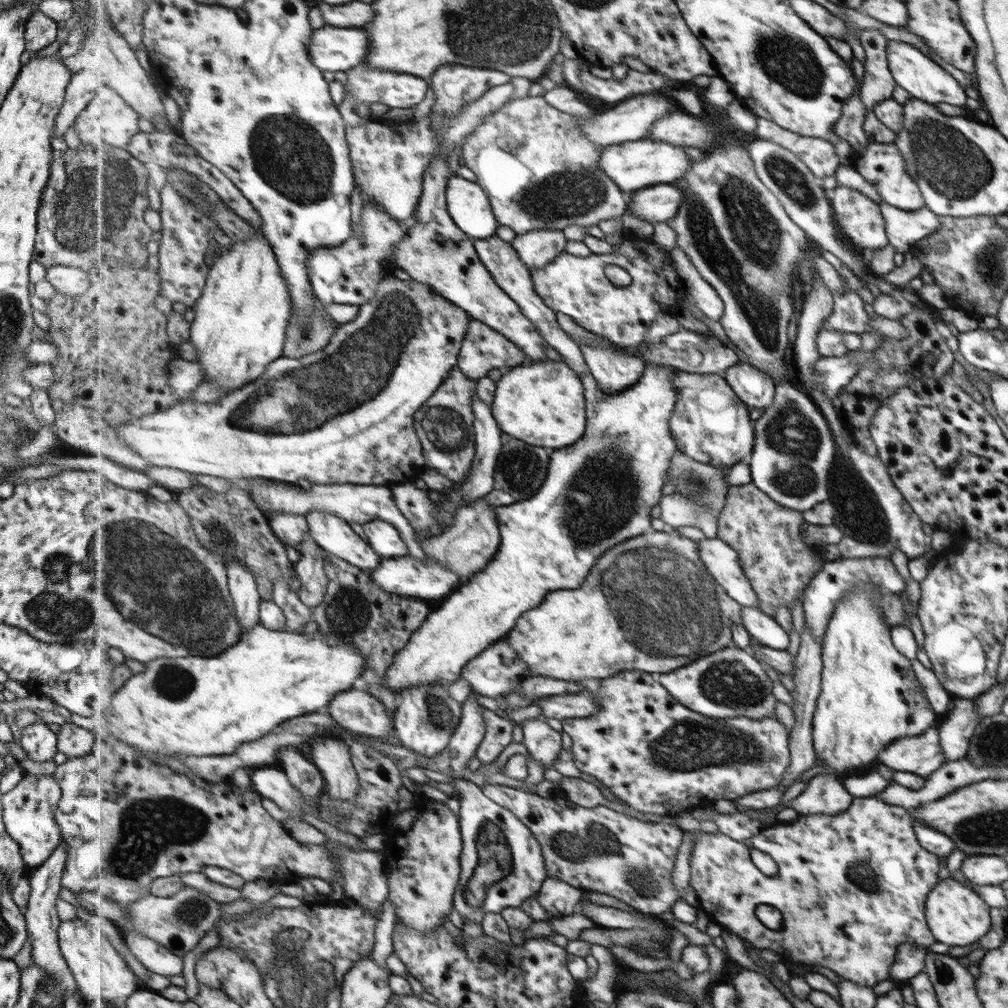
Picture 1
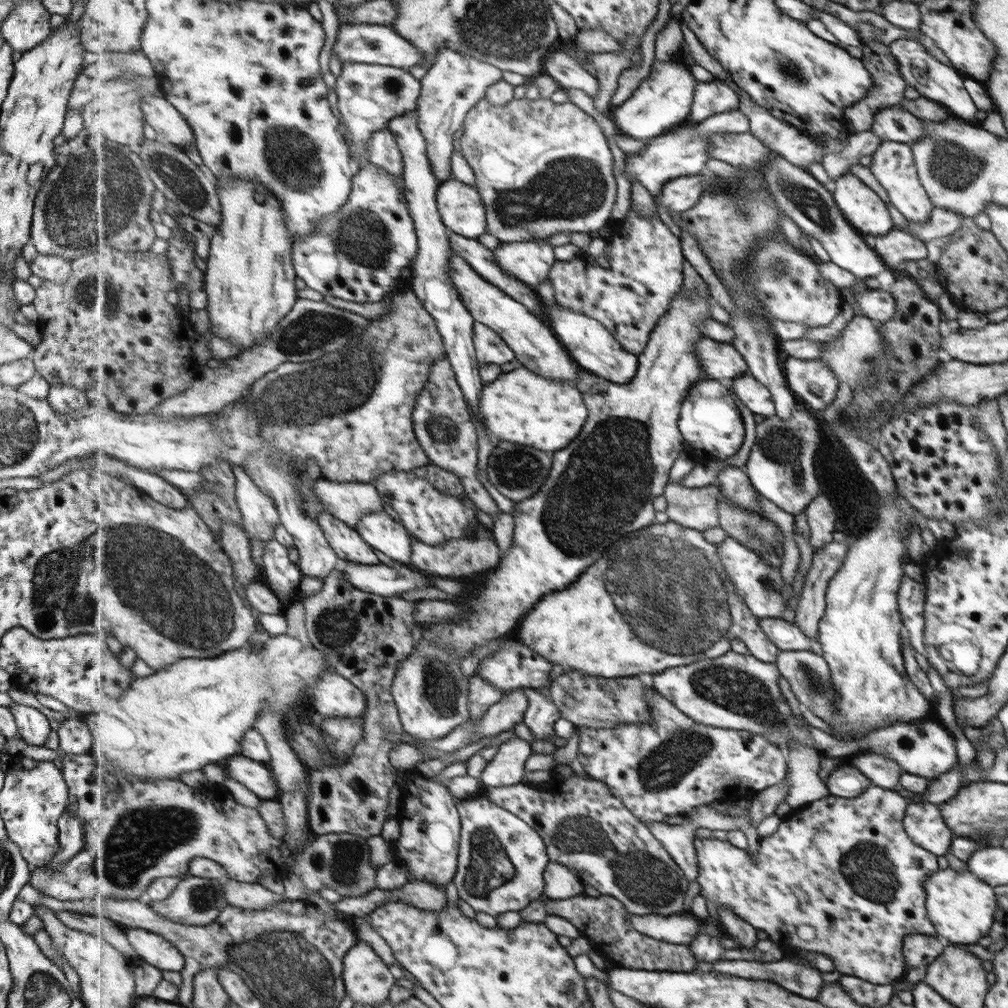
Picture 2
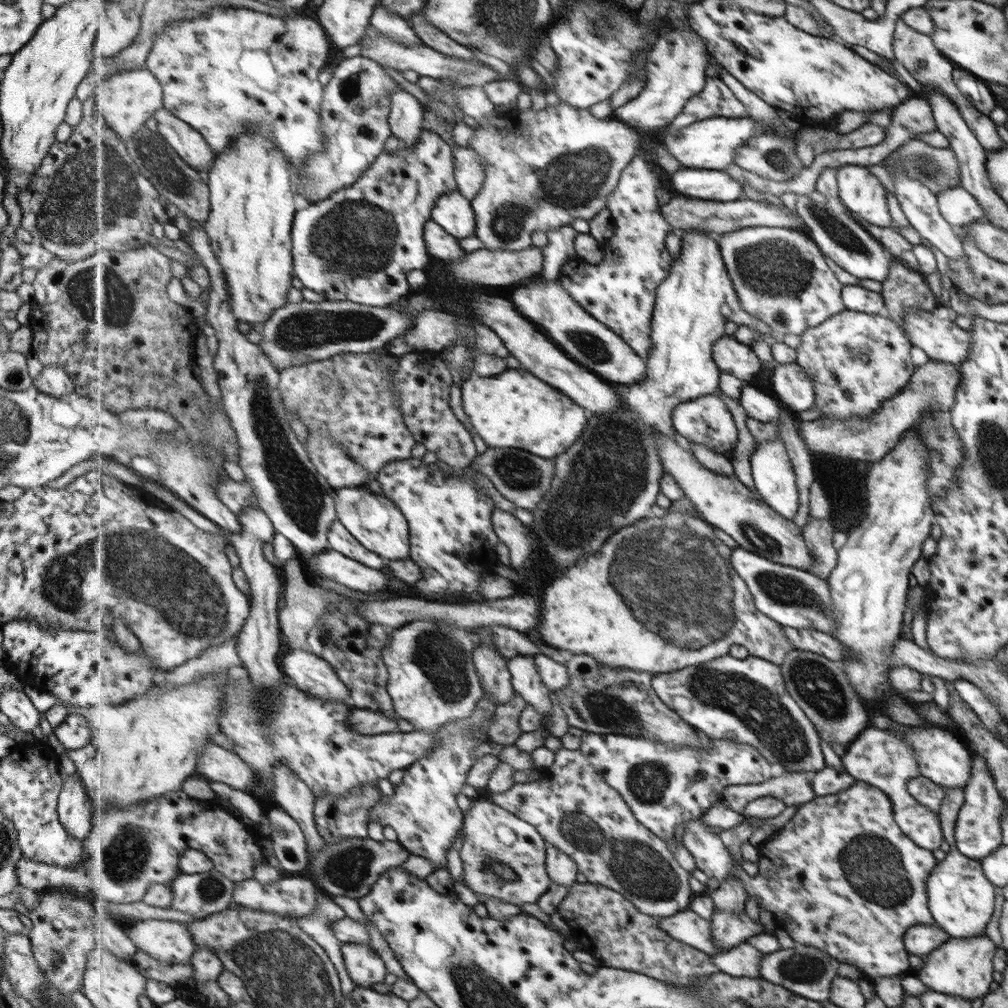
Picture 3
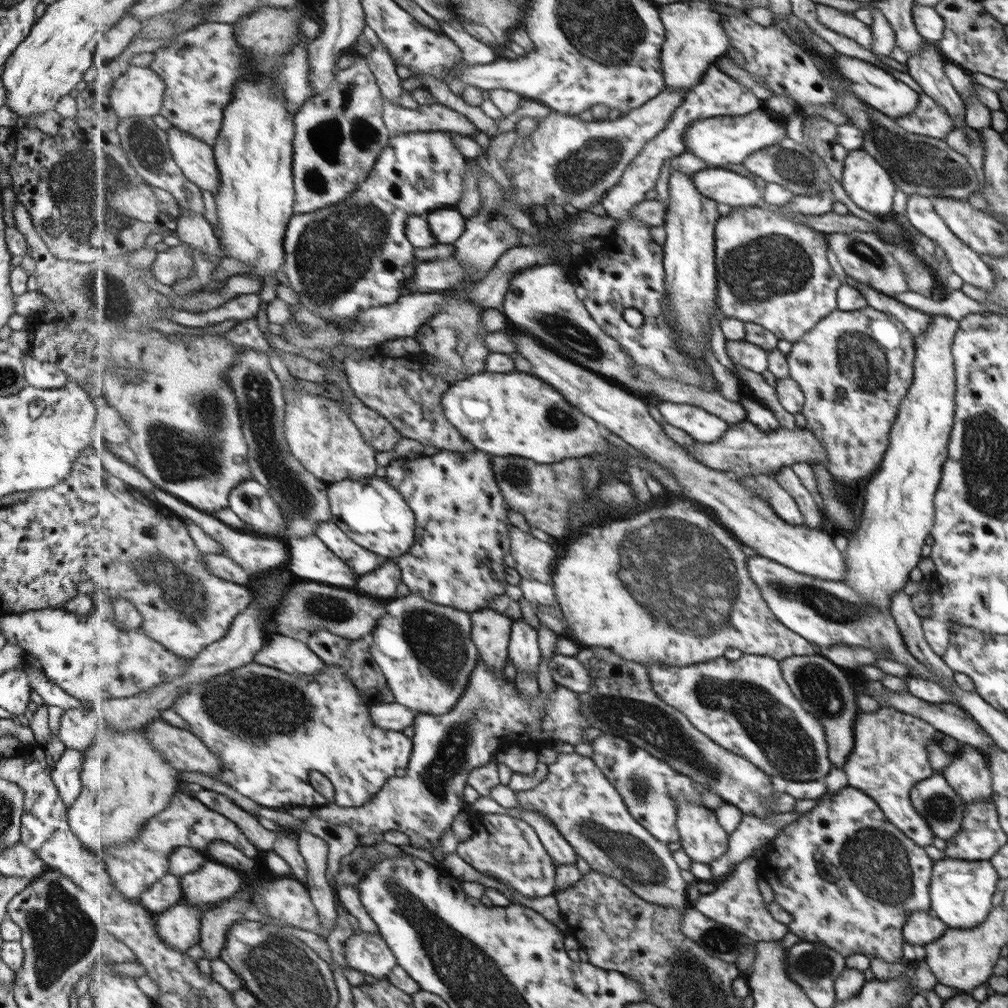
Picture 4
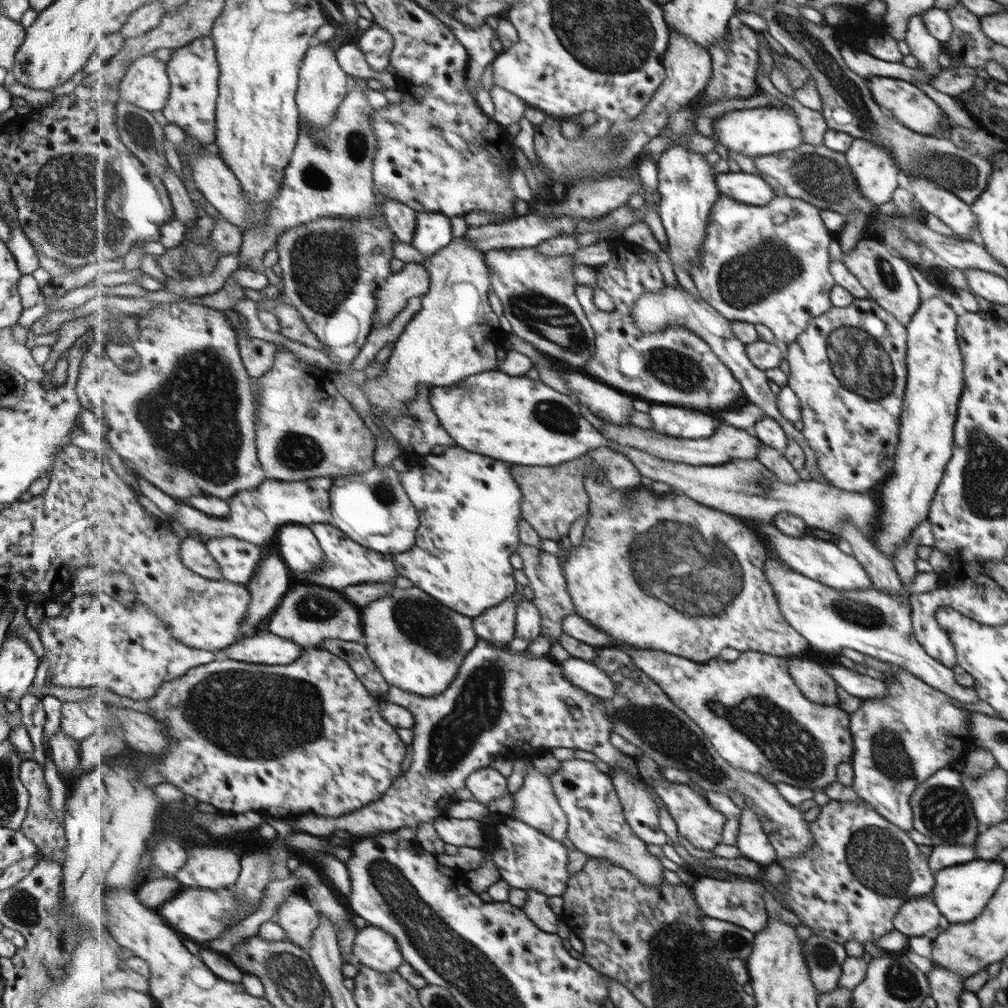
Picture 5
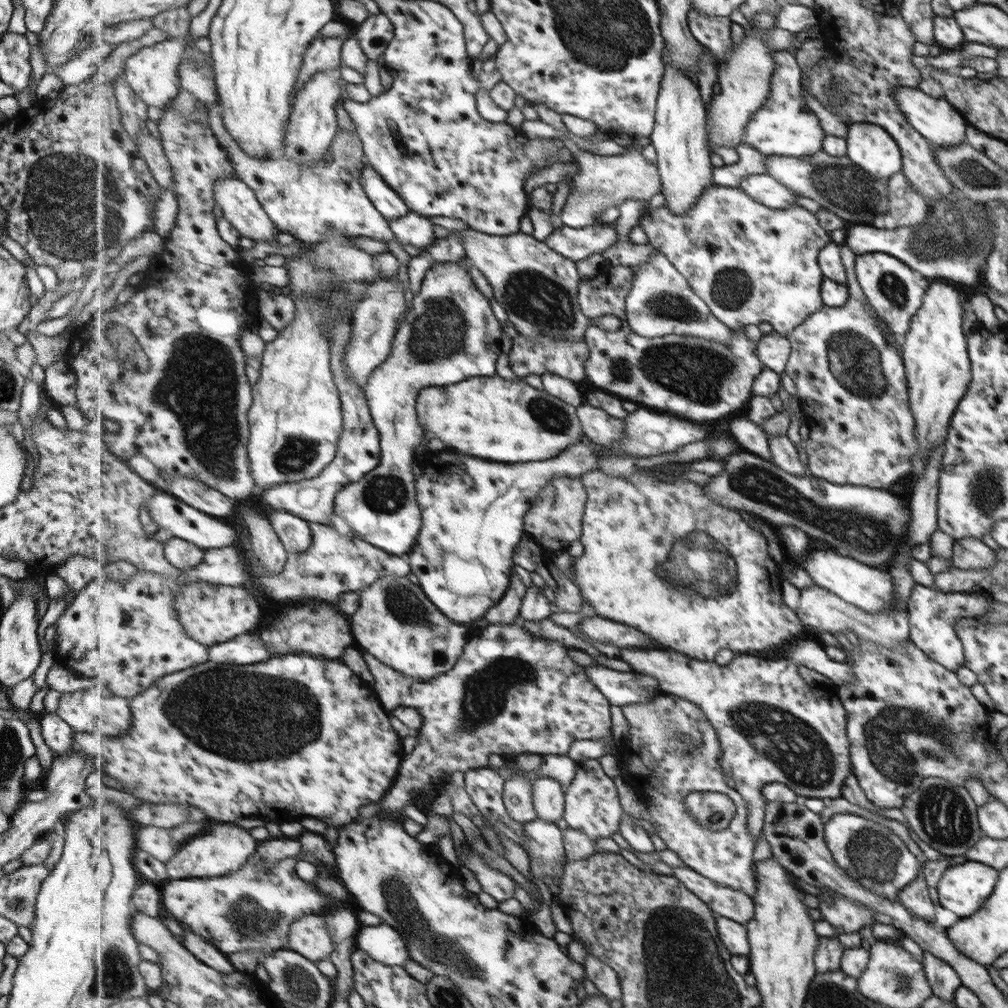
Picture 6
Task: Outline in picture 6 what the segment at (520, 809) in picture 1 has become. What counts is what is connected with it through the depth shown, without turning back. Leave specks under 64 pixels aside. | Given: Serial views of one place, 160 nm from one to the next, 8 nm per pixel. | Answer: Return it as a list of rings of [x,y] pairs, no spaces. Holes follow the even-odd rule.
[[[588,758],[581,761],[573,782],[566,788],[566,811],[564,820],[568,826],[589,836],[593,843],[607,839],[621,832],[622,818],[625,816],[619,802],[619,792],[615,782],[601,768],[599,760]]]

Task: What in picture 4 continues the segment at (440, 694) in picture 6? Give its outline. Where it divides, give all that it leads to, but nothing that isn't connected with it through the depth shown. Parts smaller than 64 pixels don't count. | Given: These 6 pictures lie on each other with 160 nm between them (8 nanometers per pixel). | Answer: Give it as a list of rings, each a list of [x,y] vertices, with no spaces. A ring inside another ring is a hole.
[[[482,660],[478,661],[478,668],[470,678],[470,686],[463,694],[462,700],[449,714],[435,716],[434,714],[417,714],[414,723],[414,753],[411,755],[410,764],[406,775],[393,777],[375,795],[373,800],[368,800],[363,806],[342,807],[331,804],[327,807],[315,808],[314,814],[334,825],[348,826],[356,830],[359,836],[367,834],[385,834],[388,830],[399,830],[409,836],[411,845],[425,847],[427,842],[441,844],[445,833],[453,826],[455,816],[459,816],[466,806],[463,792],[467,788],[468,778],[472,770],[485,766],[496,756],[495,752],[503,744],[529,744],[539,742],[540,746],[551,747],[555,742],[567,742],[571,745],[589,743],[583,739],[583,732],[591,726],[589,719],[580,711],[578,693],[566,686],[556,684],[556,691],[546,694],[539,691],[533,699],[527,699],[519,693],[514,682],[507,681],[503,672],[495,672]]]

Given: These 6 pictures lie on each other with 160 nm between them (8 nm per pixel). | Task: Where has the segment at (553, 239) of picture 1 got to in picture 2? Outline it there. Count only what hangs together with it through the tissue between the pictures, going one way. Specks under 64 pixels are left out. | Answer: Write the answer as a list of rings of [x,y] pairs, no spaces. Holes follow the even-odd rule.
[[[545,239],[502,243],[494,253],[501,268],[532,286],[545,281],[558,261],[554,246]]]

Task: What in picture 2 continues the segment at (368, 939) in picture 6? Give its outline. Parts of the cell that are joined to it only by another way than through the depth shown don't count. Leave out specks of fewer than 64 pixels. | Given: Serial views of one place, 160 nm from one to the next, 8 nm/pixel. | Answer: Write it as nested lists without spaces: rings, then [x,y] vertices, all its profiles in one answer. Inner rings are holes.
[[[363,940],[346,954],[344,982],[353,1002],[367,1006],[381,1006],[390,1000],[395,986],[389,965]]]

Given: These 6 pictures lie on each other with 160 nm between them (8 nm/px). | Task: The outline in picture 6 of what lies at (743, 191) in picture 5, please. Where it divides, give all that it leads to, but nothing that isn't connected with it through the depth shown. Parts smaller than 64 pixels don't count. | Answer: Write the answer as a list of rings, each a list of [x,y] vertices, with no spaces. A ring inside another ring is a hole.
[[[761,171],[758,175],[752,174],[740,184],[757,202],[772,209],[784,209],[795,203],[795,194],[785,188],[780,182],[771,178],[766,172]]]

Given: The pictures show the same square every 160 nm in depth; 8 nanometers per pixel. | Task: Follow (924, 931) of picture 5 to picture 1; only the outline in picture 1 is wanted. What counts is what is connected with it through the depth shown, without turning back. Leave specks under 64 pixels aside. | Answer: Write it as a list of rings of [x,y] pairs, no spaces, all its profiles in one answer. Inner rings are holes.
[[[910,942],[898,945],[897,955],[890,966],[889,981],[909,980],[923,971],[924,958],[929,952],[927,947],[916,946]]]

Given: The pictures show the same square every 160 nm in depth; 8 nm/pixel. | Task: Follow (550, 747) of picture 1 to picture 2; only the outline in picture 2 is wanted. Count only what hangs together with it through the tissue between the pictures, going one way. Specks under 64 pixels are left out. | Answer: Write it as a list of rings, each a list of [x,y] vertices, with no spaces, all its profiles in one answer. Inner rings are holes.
[[[525,688],[530,700],[524,724],[534,734],[536,740],[549,740],[556,748],[564,747],[568,741],[557,737],[555,734],[555,722],[562,717],[562,712],[553,701],[545,699],[539,689]]]

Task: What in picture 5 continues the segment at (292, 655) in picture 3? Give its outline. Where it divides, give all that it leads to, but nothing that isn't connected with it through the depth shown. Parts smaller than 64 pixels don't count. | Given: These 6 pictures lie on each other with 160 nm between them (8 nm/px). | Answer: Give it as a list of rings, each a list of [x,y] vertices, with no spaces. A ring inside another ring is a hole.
[[[269,630],[245,636],[245,640],[238,640],[235,645],[223,650],[223,654],[231,660],[263,665],[291,664],[299,660],[303,653],[303,646]]]

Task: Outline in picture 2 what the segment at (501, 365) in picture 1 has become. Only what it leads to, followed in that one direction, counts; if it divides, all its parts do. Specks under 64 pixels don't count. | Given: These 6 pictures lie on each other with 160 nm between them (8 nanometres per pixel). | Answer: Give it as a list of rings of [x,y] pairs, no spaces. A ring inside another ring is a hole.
[[[477,320],[474,324],[474,345],[480,368],[489,364],[501,365],[517,361],[515,351],[503,340],[503,337]]]

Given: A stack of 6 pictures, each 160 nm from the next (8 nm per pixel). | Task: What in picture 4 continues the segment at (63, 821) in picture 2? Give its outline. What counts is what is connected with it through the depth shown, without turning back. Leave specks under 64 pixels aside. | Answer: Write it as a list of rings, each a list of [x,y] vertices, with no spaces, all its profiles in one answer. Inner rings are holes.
[[[65,748],[54,767],[51,768],[50,779],[53,781],[58,797],[62,800],[66,809],[72,805],[81,790],[78,772],[82,760],[82,751]]]

